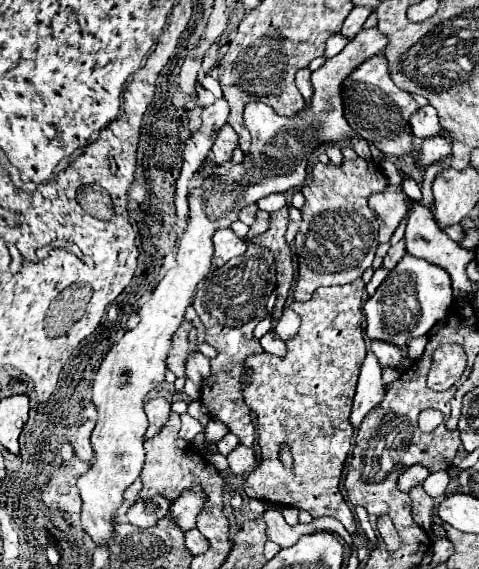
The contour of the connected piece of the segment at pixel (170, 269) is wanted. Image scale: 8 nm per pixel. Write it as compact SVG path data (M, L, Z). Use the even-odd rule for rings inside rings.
M376 26L360 30L340 54L328 58L318 70L312 72L312 100L296 116L278 116L264 102L250 102L244 110L244 122L252 134L252 146L244 162L232 166L228 174L210 176L198 188L190 190L188 224L180 236L180 248L175 260L164 260L162 265L154 265L147 270L146 286L133 293L131 300L134 300L134 304L127 304L122 308L122 318L137 312L134 314L137 324L106 354L92 384L92 402L98 408L98 424L92 432L92 448L96 458L92 460L90 470L78 478L78 490L84 502L82 528L94 544L114 542L114 512L122 506L124 490L140 476L144 464L144 434L148 430L144 404L150 400L150 391L165 381L165 373L168 371L166 359L172 338L184 322L186 308L194 302L198 284L204 282L212 270L214 232L220 228L228 228L234 220L238 220L238 212L242 208L256 204L260 198L272 192L284 194L292 188L302 186L306 182L308 156L320 144L350 140L356 134L348 126L344 116L342 86L344 80L362 62L380 54L386 44L388 40ZM126 432L130 432L128 438Z

